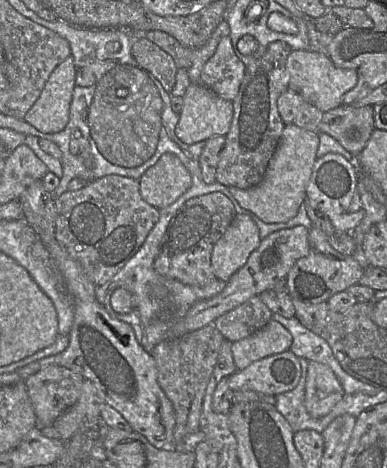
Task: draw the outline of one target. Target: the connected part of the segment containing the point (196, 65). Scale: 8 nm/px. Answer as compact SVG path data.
M225 19L222 20L206 43L197 49L183 46L163 31L138 31L137 35L142 35L142 38L147 38L162 48L173 58L178 69L183 68L187 71L191 83L199 83L205 63L215 53L221 38L230 36L230 27Z

